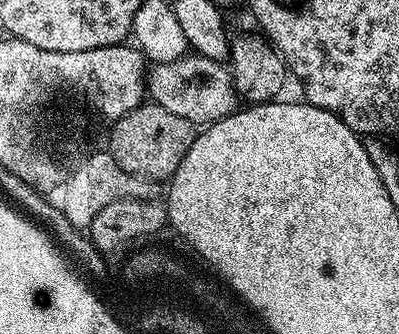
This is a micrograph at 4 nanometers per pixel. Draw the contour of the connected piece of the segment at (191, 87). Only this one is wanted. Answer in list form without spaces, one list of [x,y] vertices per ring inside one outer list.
[[[195,52],[174,61],[157,62],[149,70],[146,92],[151,102],[172,111],[172,115],[180,115],[180,119],[188,119],[195,127],[212,125],[235,112],[240,105],[229,68],[221,61],[201,57]]]

